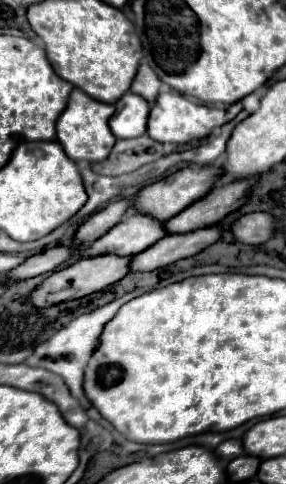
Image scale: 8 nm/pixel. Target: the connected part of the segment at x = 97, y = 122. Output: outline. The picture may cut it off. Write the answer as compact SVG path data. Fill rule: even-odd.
M74 88L70 94L70 102L66 106L66 110L60 114L58 122L56 122L56 132L58 132L58 142L62 144L64 152L68 158L76 160L88 160L88 162L102 162L104 158L108 158L116 138L108 128L108 118L114 114L114 106L112 104L104 104L104 102L96 102L94 98L88 98L88 94L84 94L82 90Z

